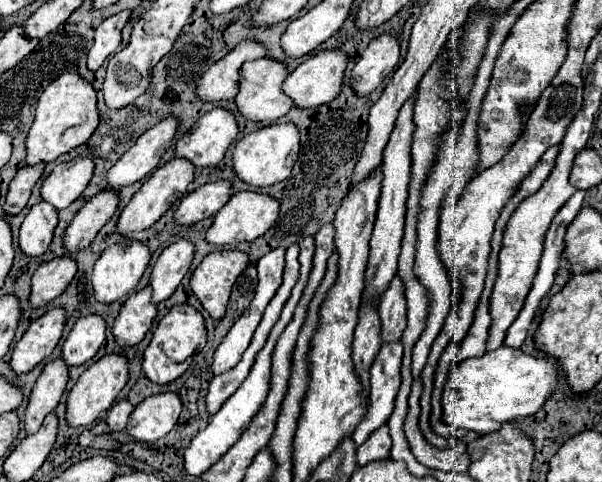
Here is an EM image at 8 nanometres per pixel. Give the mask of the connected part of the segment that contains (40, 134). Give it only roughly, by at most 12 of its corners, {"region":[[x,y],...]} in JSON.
{"region":[[78,73],[36,103],[26,165],[50,163],[98,127],[96,91]]}

